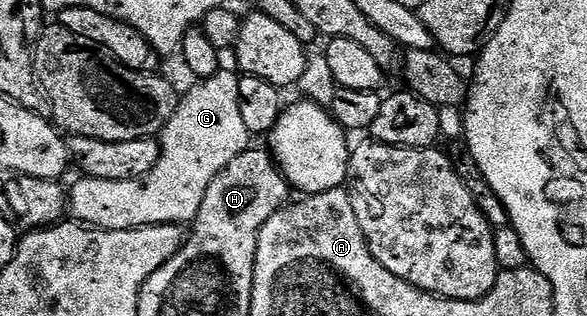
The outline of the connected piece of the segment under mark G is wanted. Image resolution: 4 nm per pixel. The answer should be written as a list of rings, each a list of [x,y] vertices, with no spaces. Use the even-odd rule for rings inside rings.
[[[229,68],[219,70],[216,76],[203,78],[187,94],[181,95],[172,120],[162,129],[160,141],[162,156],[156,168],[143,178],[136,180],[100,180],[99,178],[79,177],[79,182],[68,190],[68,206],[77,221],[96,226],[100,230],[134,230],[138,226],[172,226],[193,223],[200,212],[201,202],[205,199],[209,185],[222,170],[228,168],[236,157],[251,145],[252,135],[244,128],[240,116],[239,75]]]

